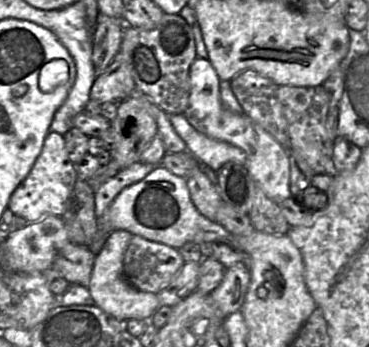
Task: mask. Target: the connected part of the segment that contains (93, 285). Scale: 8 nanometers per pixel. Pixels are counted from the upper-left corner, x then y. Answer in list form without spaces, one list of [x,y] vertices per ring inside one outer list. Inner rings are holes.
[[[115,230],[110,233],[100,252],[95,256],[93,271],[87,286],[94,304],[118,320],[150,320],[159,308],[157,294],[140,291],[134,288],[125,278],[123,259],[133,234],[126,230]]]

